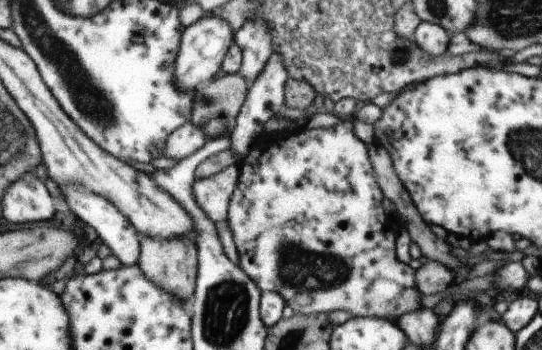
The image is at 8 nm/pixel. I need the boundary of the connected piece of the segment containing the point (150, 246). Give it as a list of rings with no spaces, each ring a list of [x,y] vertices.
[[[142,237],[139,239],[139,255],[136,265],[143,271],[143,275],[158,288],[179,297],[189,304],[194,295],[195,279],[198,277],[198,249],[192,238],[157,239]]]

